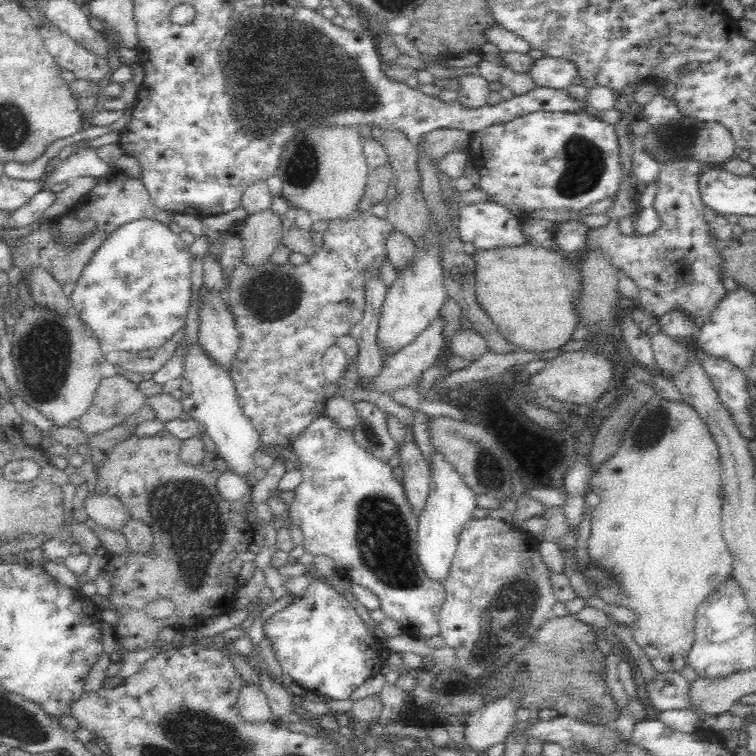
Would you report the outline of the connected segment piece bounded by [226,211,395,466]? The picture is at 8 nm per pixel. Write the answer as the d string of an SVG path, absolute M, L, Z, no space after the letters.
M370 211L358 212L353 219L330 223L323 232L317 253L301 265L289 262L276 265L269 259L254 266L240 262L228 275L231 280L226 296L240 337L238 354L231 362L231 378L242 412L261 434L259 449L268 452L276 463L290 466L275 447L285 447L292 452L294 439L323 414L327 402L324 386L328 384L323 372L324 354L364 318L365 282L374 275L381 278L387 258L387 240L394 231L392 223L385 218Z

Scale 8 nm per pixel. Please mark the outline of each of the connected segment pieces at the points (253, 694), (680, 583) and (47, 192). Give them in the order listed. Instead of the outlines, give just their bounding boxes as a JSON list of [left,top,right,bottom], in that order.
[[238,682,275,723],[587,397,733,672],[9,188,57,228]]

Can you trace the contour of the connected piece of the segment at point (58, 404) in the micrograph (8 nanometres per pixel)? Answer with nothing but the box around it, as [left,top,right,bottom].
[10,307,105,427]

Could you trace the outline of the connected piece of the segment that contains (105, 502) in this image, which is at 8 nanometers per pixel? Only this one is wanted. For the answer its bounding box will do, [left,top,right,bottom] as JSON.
[83,493,131,533]

